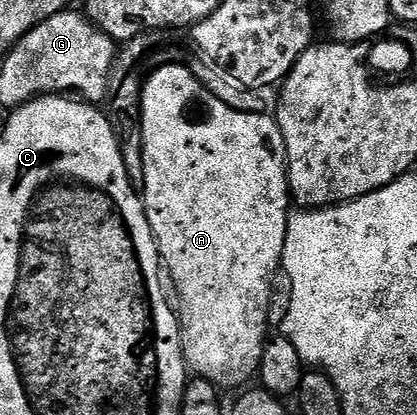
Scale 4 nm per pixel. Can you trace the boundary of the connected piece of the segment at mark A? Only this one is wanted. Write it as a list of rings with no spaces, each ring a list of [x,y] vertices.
[[[166,64],[160,65],[158,68],[152,70],[152,74],[149,75],[148,78],[146,76],[145,81],[142,83],[141,119],[143,118],[143,136],[141,136],[141,143],[144,160],[144,186],[141,189],[141,197],[143,199],[143,211],[147,213],[147,219],[149,220],[151,231],[155,237],[155,243],[159,245],[159,256],[162,265],[165,267],[166,273],[176,286],[177,292],[180,293],[181,308],[177,313],[177,317],[179,320],[179,329],[183,335],[183,358],[187,361],[187,365],[192,375],[207,378],[220,388],[243,385],[243,387],[246,387],[248,385],[246,382],[249,381],[250,378],[254,379],[256,375],[258,375],[261,356],[263,355],[263,347],[266,346],[269,341],[269,333],[267,334],[267,317],[271,314],[271,277],[274,276],[275,270],[277,274],[283,261],[287,220],[289,217],[289,211],[293,206],[293,199],[289,193],[289,183],[287,180],[287,149],[285,148],[285,140],[281,136],[281,128],[279,127],[278,121],[276,121],[272,115],[270,118],[270,113],[247,113],[245,111],[234,110],[229,104],[225,104],[219,100],[217,96],[215,96],[213,92],[203,84],[198,73],[196,73],[194,69],[191,71],[187,66],[173,66],[173,64]]]

